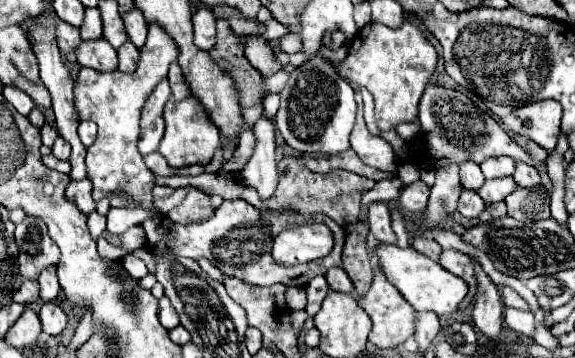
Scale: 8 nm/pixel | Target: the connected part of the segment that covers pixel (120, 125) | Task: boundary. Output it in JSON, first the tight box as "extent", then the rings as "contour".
{"extent":[75,23,179,207],"contour":[[[149,23],[149,35],[141,49],[141,59],[133,73],[123,71],[97,71],[81,67],[75,81],[75,109],[81,119],[95,121],[99,127],[95,143],[87,149],[87,177],[93,181],[93,199],[109,199],[111,207],[143,203],[151,205],[153,173],[143,163],[137,151],[139,115],[151,89],[167,77],[169,65],[177,61],[179,49],[173,37],[157,23]]]}

